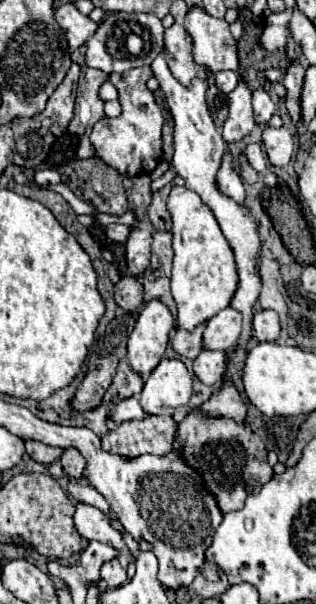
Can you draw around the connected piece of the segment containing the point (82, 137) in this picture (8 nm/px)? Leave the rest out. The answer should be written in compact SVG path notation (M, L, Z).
M81 47L77 53L73 53L71 59L81 65L81 79L79 79L79 87L77 87L75 117L69 123L69 131L77 133L77 137L79 137L77 159L91 159L91 157L95 157L95 149L93 149L87 133L91 133L91 127L105 115L103 101L99 99L97 91L99 91L99 85L105 83L109 75L101 73L99 69L89 69L85 65L85 47Z

